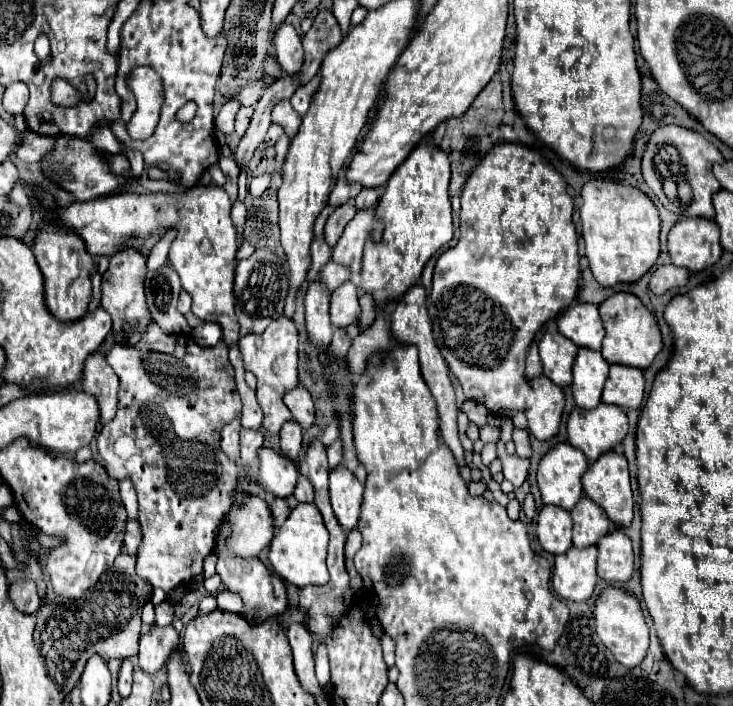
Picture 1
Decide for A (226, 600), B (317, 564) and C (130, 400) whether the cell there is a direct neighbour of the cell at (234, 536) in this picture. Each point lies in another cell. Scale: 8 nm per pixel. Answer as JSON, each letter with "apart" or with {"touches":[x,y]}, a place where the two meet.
{"A":"apart","B":{"touches":[272,538]},"C":{"touches":[229,511]}}

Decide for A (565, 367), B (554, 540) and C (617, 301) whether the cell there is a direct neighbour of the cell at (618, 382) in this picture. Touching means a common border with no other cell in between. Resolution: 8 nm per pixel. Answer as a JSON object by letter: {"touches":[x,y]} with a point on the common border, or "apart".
{"A":"apart","B":"apart","C":{"touches":[626,365]}}

